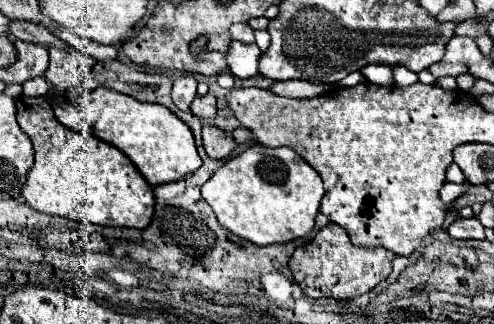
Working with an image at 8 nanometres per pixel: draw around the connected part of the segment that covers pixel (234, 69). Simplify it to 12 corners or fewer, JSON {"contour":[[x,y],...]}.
{"contour":[[232,39],[228,71],[240,79],[254,77],[262,51],[256,43]]}

